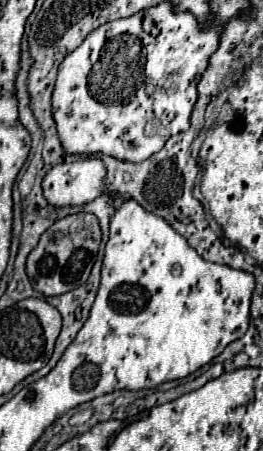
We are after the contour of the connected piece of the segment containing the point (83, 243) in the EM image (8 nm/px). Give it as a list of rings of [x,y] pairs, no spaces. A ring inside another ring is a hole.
[[[78,212],[72,216],[66,216],[62,220],[56,220],[42,236],[38,246],[30,252],[26,260],[26,274],[30,276],[30,282],[38,292],[44,296],[58,296],[68,290],[74,290],[76,286],[84,284],[90,276],[94,256],[98,252],[100,244],[100,226],[94,214]]]

